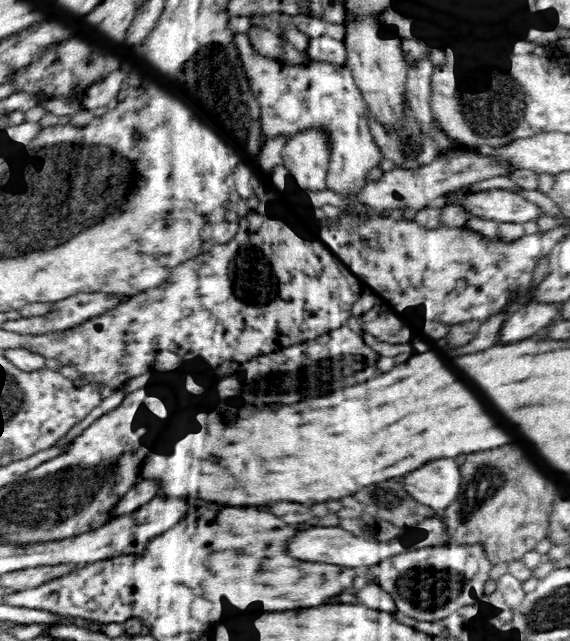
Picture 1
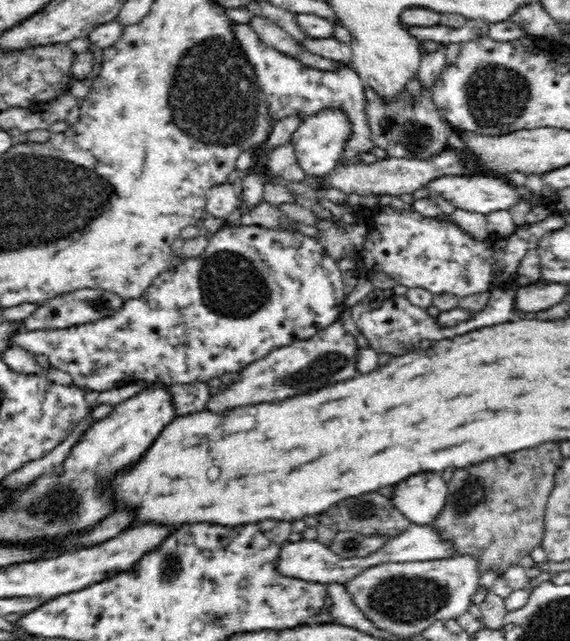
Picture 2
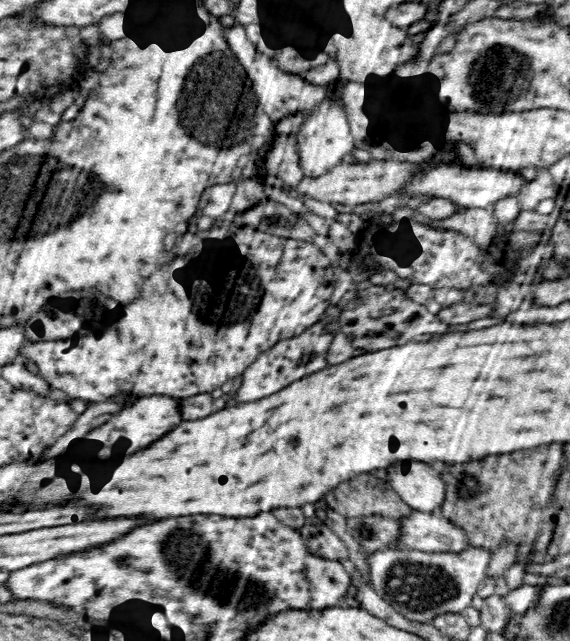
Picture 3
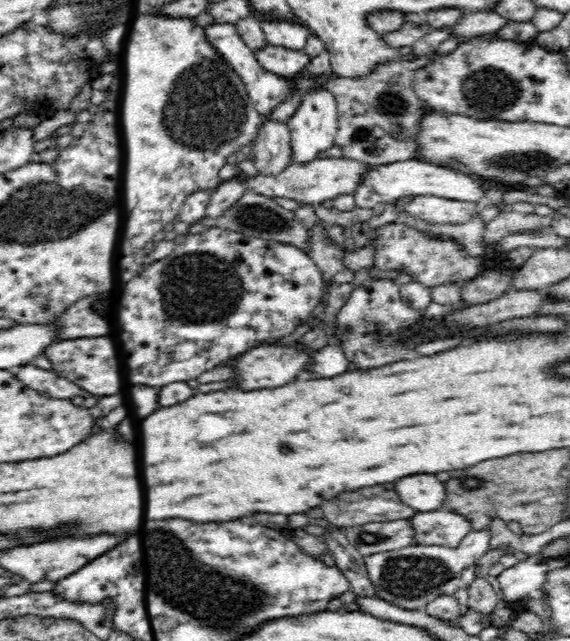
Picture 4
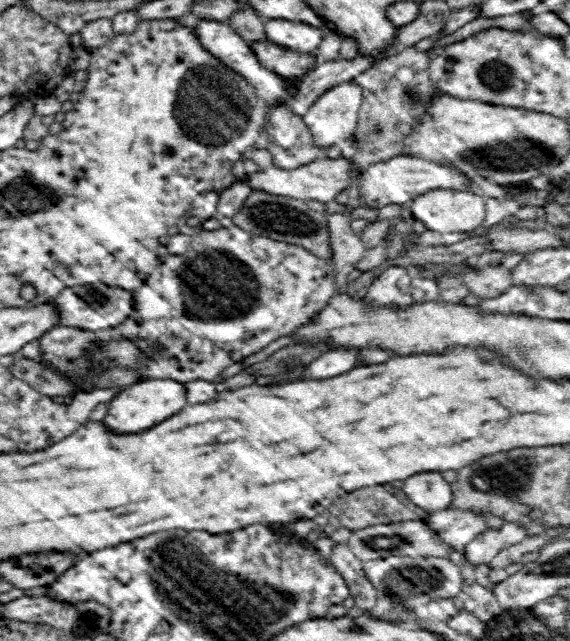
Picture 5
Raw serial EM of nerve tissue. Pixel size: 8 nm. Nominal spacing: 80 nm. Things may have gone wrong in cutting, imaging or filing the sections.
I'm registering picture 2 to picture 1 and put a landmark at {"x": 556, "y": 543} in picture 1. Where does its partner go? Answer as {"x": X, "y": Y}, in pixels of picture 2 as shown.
{"x": 540, "y": 564}

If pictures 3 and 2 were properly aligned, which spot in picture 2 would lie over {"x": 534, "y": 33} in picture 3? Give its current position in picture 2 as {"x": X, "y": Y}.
{"x": 527, "y": 57}

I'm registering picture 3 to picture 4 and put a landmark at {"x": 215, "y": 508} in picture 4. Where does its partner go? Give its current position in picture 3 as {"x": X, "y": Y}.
{"x": 238, "y": 507}

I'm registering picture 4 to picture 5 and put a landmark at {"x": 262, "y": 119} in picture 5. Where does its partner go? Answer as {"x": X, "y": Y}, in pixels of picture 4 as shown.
{"x": 252, "y": 120}

